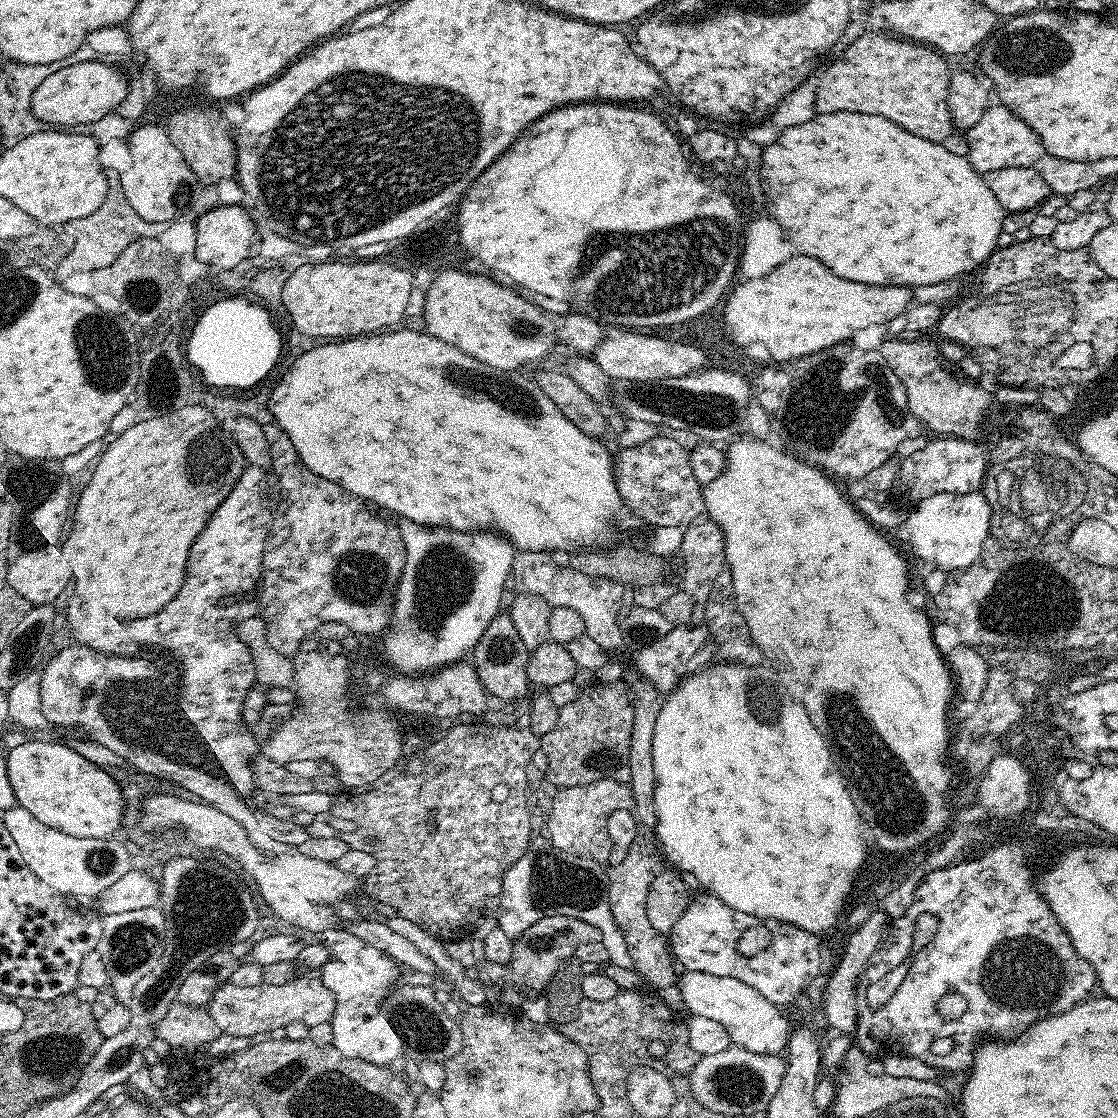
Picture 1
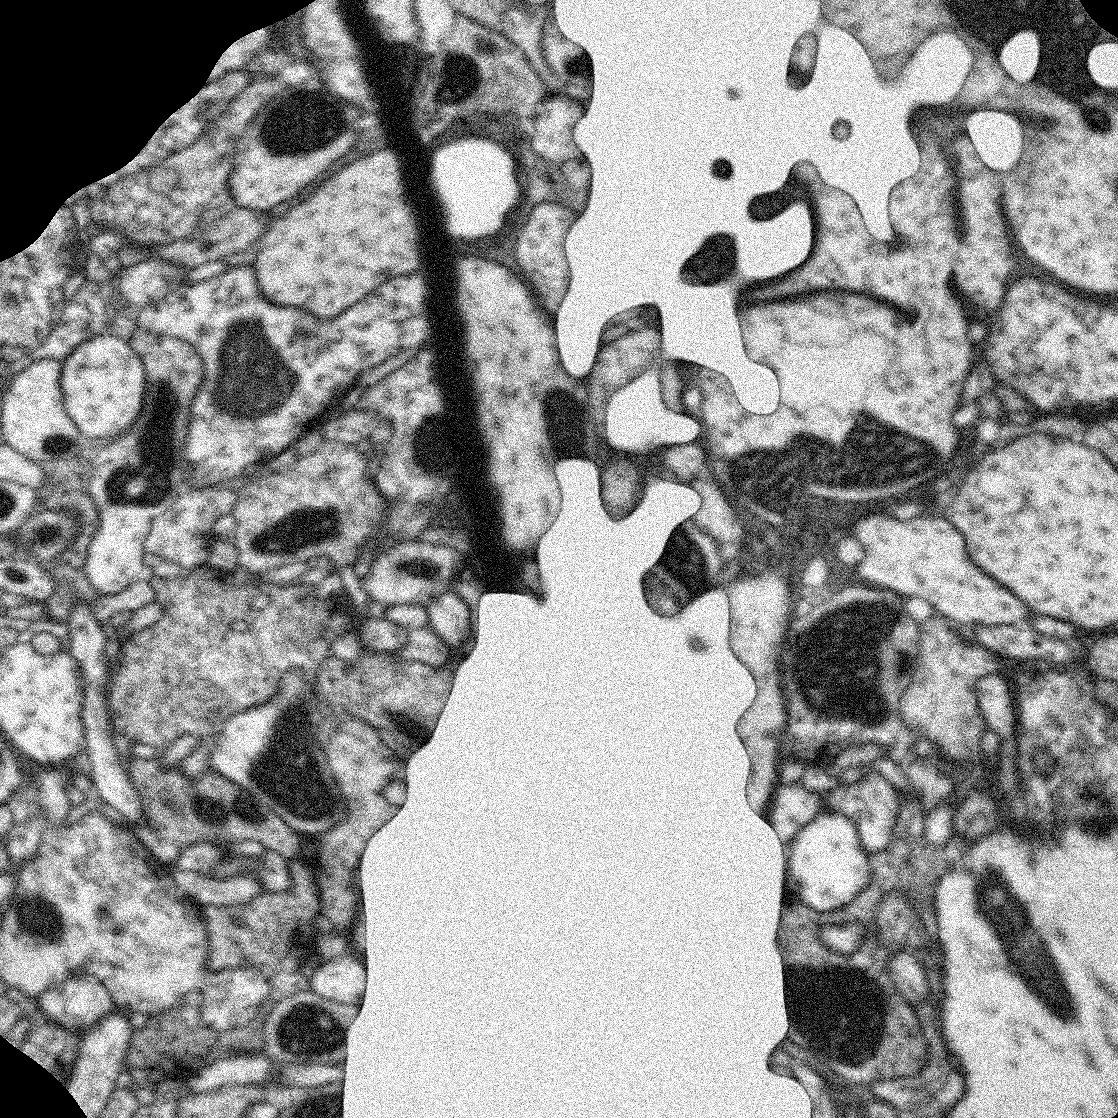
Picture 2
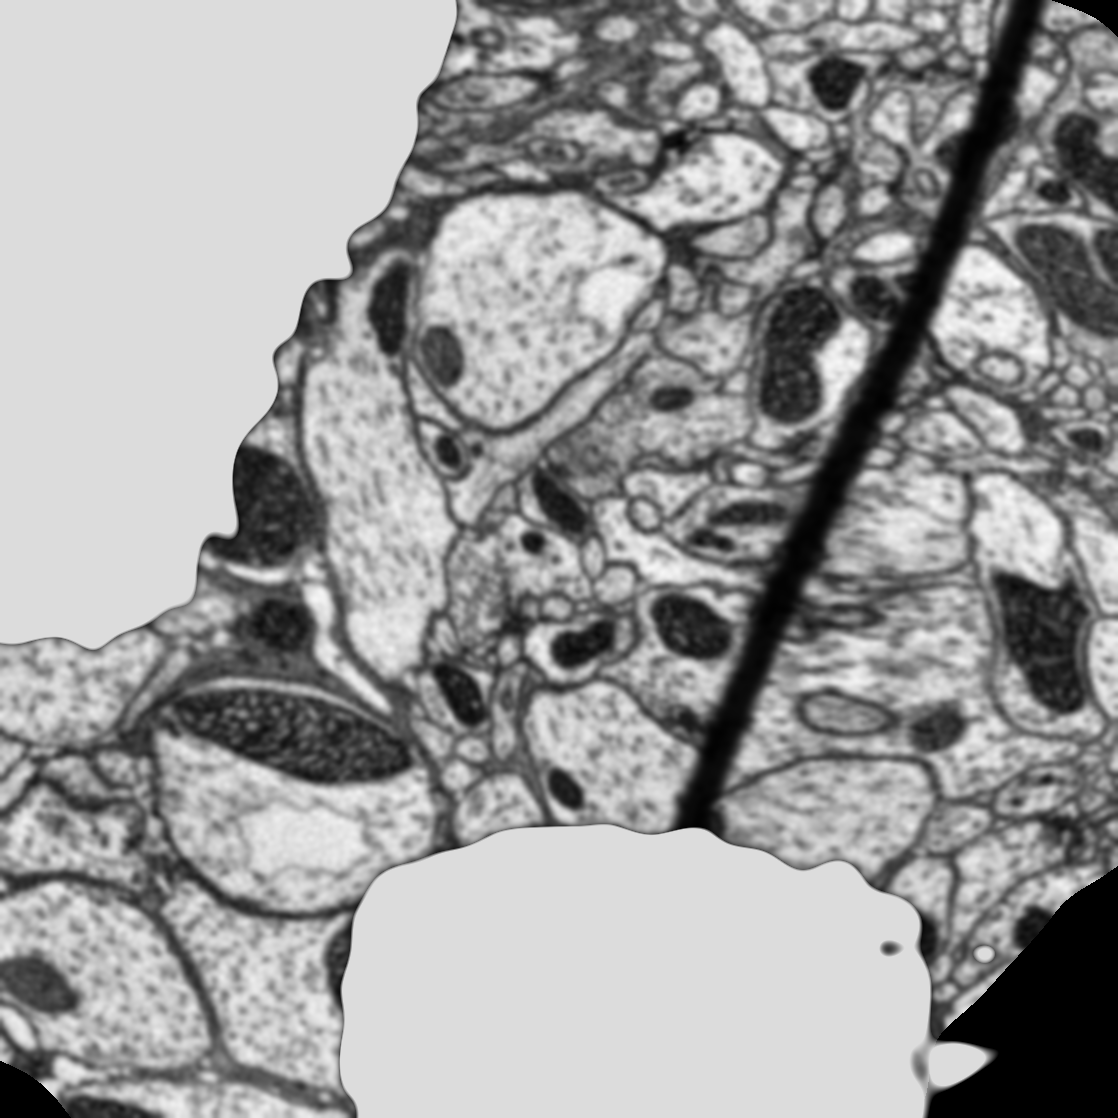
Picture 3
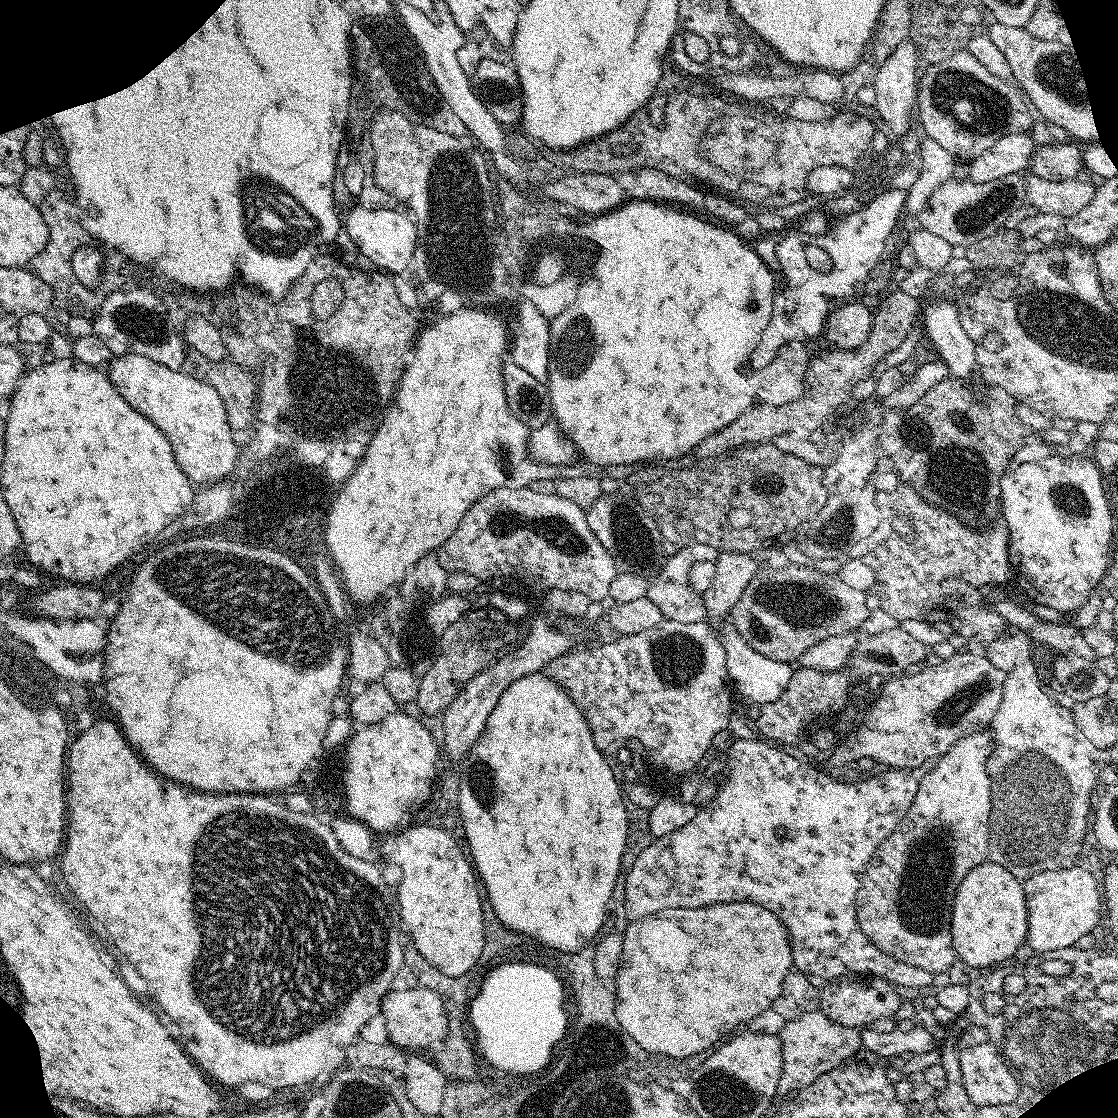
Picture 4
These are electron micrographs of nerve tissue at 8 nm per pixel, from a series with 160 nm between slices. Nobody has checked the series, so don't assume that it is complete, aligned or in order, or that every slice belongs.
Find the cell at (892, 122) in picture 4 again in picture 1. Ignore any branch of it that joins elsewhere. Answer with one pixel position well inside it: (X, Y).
(753, 1024)

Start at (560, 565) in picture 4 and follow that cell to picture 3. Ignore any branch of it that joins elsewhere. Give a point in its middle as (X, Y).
(484, 587)

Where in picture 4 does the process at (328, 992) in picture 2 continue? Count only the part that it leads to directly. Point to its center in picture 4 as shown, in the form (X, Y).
(933, 252)

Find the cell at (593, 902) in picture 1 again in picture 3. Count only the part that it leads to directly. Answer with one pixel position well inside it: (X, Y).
(814, 343)

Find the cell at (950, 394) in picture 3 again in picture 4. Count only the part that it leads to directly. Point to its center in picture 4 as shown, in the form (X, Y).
(1044, 768)

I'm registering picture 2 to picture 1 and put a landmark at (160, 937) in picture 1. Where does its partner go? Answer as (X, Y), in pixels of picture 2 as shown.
(12, 522)

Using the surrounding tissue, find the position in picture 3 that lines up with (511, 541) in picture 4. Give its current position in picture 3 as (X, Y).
(503, 600)

